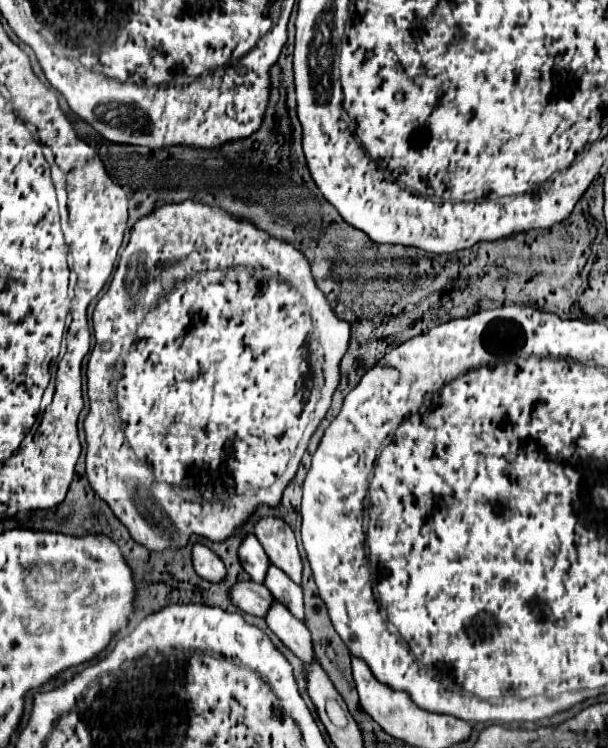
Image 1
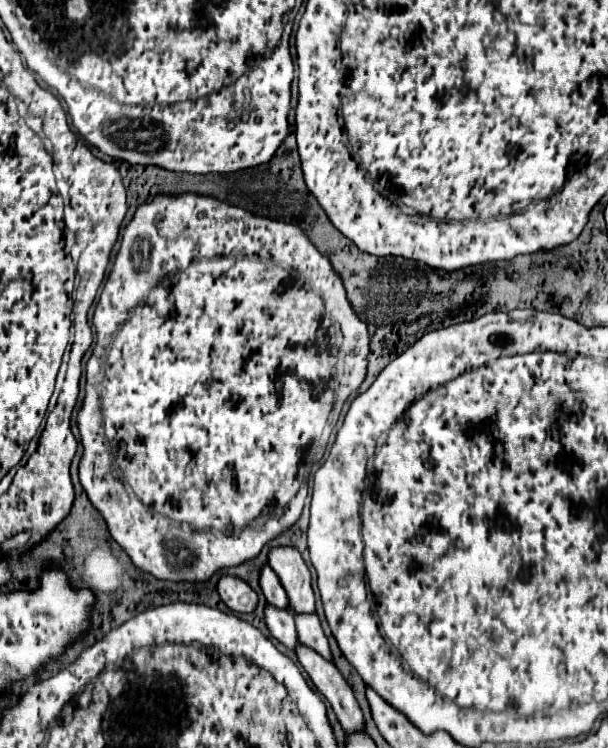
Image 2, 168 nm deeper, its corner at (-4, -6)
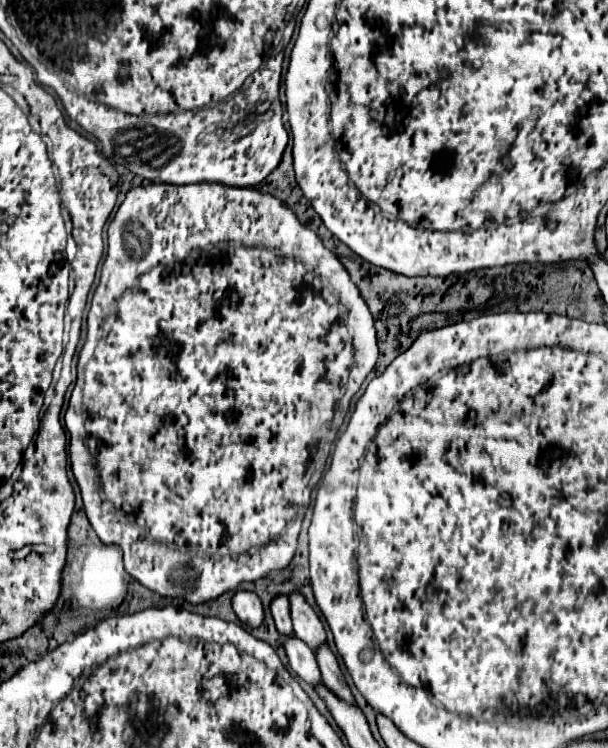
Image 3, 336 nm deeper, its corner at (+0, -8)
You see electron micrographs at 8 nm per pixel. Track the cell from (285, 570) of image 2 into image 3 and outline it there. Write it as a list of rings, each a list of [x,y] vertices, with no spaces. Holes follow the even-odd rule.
[[[295,590],[289,594],[291,602],[291,620],[293,620],[293,632],[301,636],[309,644],[309,648],[317,648],[317,644],[325,642],[325,628],[315,614],[315,610],[307,604],[305,596]]]

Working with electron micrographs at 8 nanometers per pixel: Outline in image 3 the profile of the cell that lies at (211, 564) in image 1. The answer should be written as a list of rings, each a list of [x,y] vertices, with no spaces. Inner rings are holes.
[[[237,590],[233,594],[233,600],[231,600],[231,606],[233,606],[233,612],[237,614],[237,618],[255,628],[263,622],[263,606],[261,606],[261,600],[255,592],[247,592],[247,590]]]

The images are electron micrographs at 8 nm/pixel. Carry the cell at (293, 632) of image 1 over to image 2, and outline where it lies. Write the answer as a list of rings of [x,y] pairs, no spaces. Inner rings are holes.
[[[299,644],[297,646],[297,658],[303,670],[309,674],[313,686],[329,700],[333,706],[341,726],[345,732],[363,732],[365,720],[361,714],[361,708],[353,696],[351,686],[345,682],[341,672],[335,668],[333,662],[327,662],[311,648]]]

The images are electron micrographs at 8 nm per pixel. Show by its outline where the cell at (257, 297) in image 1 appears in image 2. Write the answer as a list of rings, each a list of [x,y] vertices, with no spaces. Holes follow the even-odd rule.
[[[193,192],[179,196],[155,194],[151,202],[137,206],[133,220],[123,228],[121,248],[117,250],[115,264],[95,306],[93,324],[97,330],[97,344],[87,360],[85,398],[77,414],[83,444],[79,482],[91,504],[107,522],[113,540],[139,570],[157,580],[171,582],[207,582],[223,568],[257,558],[267,542],[291,528],[300,518],[308,494],[305,478],[309,478],[313,462],[323,458],[343,402],[353,388],[357,388],[357,382],[359,386],[363,384],[367,374],[367,324],[353,310],[341,276],[333,270],[329,258],[311,244],[297,224],[261,218],[213,196]]]

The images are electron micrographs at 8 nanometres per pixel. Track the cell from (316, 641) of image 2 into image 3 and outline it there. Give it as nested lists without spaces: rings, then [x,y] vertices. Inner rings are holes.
[[[323,642],[315,648],[315,658],[317,658],[317,664],[319,664],[319,670],[321,670],[321,678],[323,678],[323,684],[333,688],[333,692],[337,696],[343,696],[343,700],[347,700],[349,704],[355,704],[351,692],[349,692],[349,686],[339,670],[339,664],[337,664],[337,658],[333,656],[333,652],[329,650],[329,646]]]

